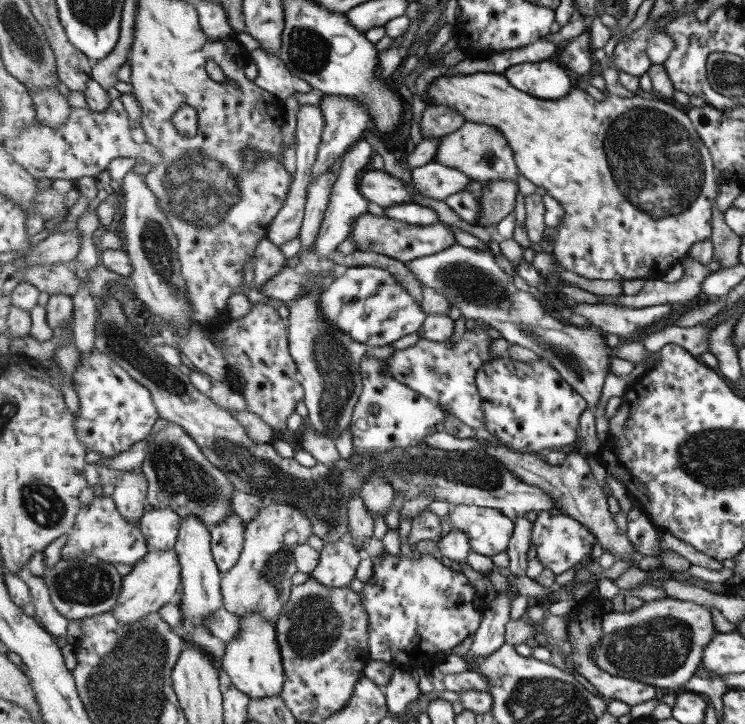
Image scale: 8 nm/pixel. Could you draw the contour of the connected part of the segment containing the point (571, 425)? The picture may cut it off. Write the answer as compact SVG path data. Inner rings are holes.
M504 355L483 364L477 383L486 410L485 429L502 444L523 452L568 451L575 444L581 414L589 404L551 363L519 362Z

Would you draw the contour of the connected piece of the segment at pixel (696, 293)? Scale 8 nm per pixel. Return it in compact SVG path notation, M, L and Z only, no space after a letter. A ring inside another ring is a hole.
M688 257L685 260L685 276L680 278L678 281L673 283L663 282L663 280L652 280L644 284L642 290L640 290L636 295L624 295L621 293L622 297L617 304L611 305L621 305L635 308L647 308L648 306L659 306L660 304L681 304L686 305L686 302L692 302L698 300L704 293L702 292L702 284L709 278L713 273L717 273L722 269L719 268L719 260L712 260L708 266L697 262L695 258Z

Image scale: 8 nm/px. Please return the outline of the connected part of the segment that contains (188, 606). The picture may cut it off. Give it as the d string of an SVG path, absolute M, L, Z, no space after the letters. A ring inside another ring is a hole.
M190 514L182 519L175 551L178 552L180 563L182 564L182 599L180 601L183 609L183 628L181 634L185 642L195 642L197 649L203 649L203 653L211 654L214 657L215 665L219 668L221 679L225 680L225 686L233 684L227 679L223 670L222 660L225 657L227 646L223 643L207 626L205 619L213 613L217 613L223 607L224 596L222 593L223 572L218 567L212 548L212 531L206 525L206 521L201 516Z

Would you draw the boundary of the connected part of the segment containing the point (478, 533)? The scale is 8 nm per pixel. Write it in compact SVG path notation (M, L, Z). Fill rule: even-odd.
M457 504L451 507L449 515L454 528L467 533L473 552L495 556L499 552L479 552L489 548L507 550L513 538L516 522L498 508L485 508L474 504Z

